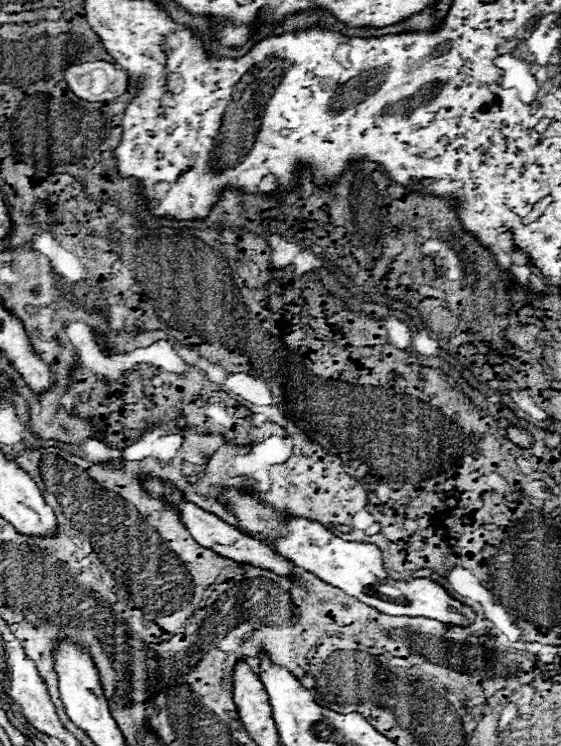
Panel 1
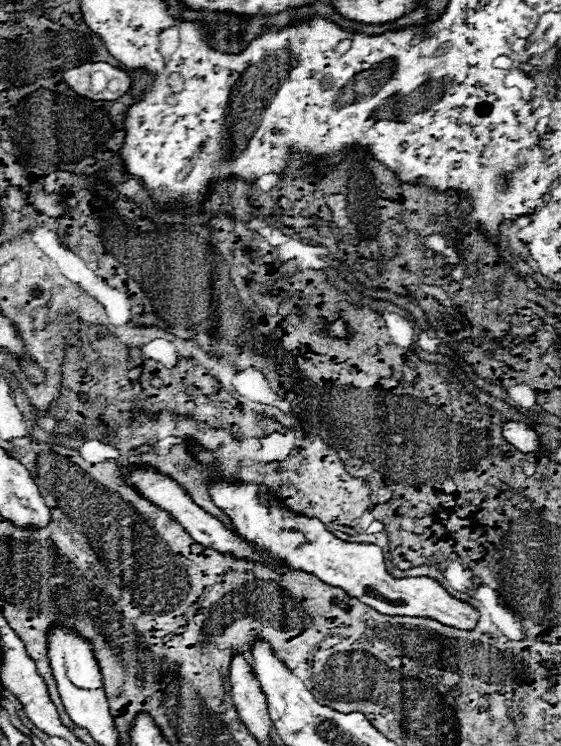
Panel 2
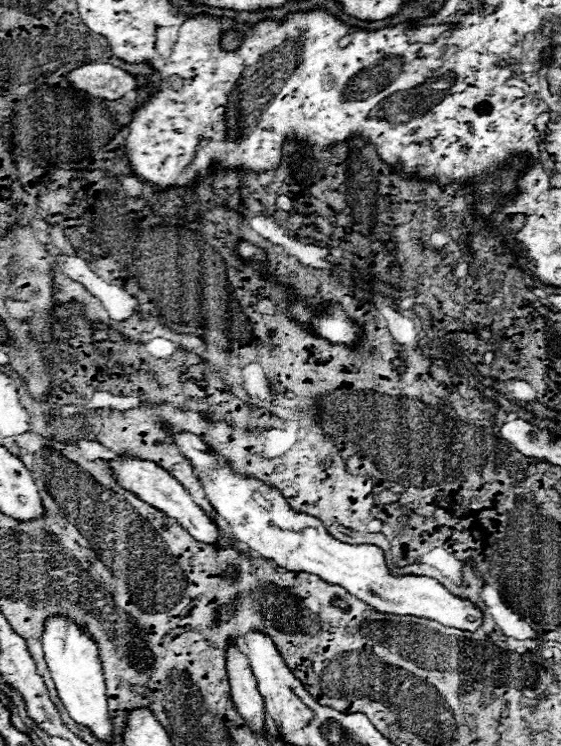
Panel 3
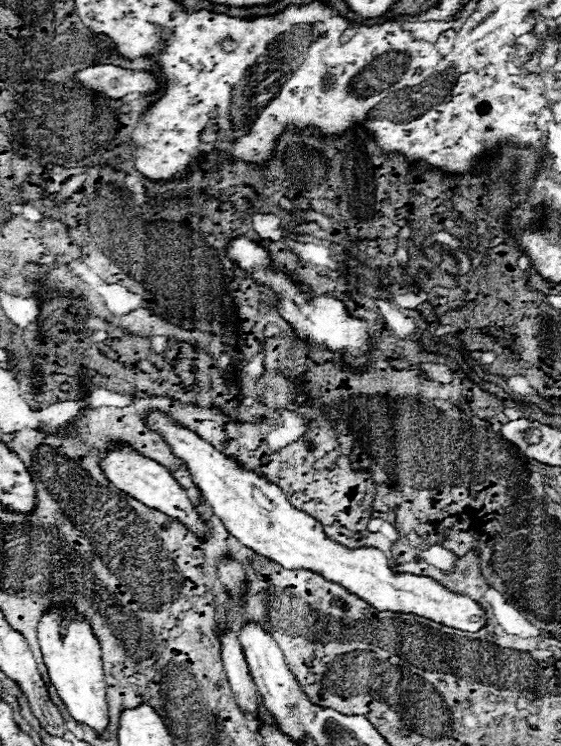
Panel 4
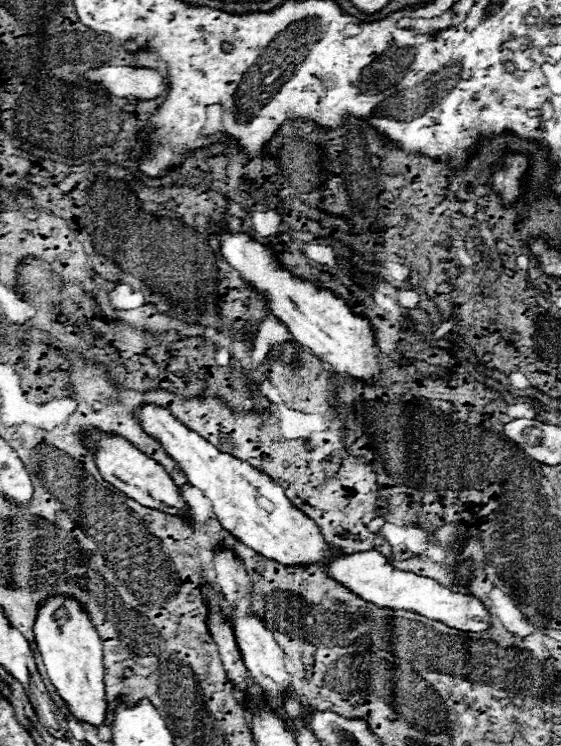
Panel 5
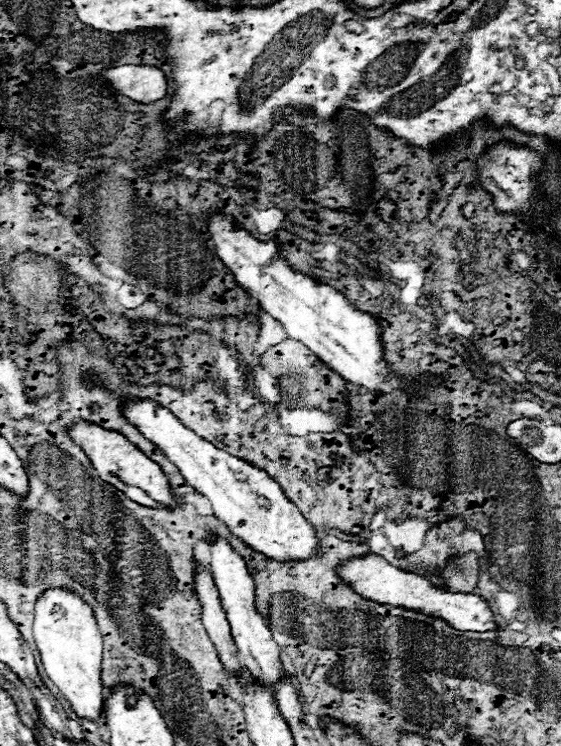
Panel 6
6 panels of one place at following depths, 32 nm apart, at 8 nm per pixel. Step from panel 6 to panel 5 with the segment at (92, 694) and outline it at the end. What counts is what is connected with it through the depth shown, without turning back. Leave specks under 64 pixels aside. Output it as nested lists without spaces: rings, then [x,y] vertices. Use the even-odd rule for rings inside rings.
[[[52,594],[38,606],[34,624],[34,640],[42,656],[48,678],[56,686],[58,694],[66,700],[70,712],[78,720],[90,724],[102,724],[106,718],[104,698],[104,670],[102,670],[102,640],[90,614],[72,596]]]

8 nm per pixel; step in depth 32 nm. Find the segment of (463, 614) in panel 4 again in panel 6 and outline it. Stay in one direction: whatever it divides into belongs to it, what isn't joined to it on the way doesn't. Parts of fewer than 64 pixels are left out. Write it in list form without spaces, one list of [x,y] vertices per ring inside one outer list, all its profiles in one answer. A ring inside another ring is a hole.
[[[140,398],[138,402],[124,404],[122,416],[166,454],[166,458],[180,470],[184,480],[188,480],[188,484],[210,500],[220,522],[226,524],[252,550],[274,560],[300,560],[314,552],[318,544],[314,528],[286,498],[278,482],[274,482],[264,470],[230,456],[224,450],[218,450],[214,444],[184,428],[168,408],[162,408],[154,400]],[[370,554],[366,558],[352,558],[344,566],[338,568],[338,574],[342,580],[346,580],[360,596],[382,602],[382,604],[392,604],[392,606],[402,606],[402,608],[412,608],[412,610],[422,610],[426,614],[434,614],[438,618],[444,618],[448,624],[462,632],[488,632],[488,630],[498,630],[494,622],[494,612],[490,610],[488,602],[482,600],[476,594],[452,594],[442,588],[436,588],[430,580],[416,576],[412,572],[404,572],[400,568],[390,566],[384,558]]]

